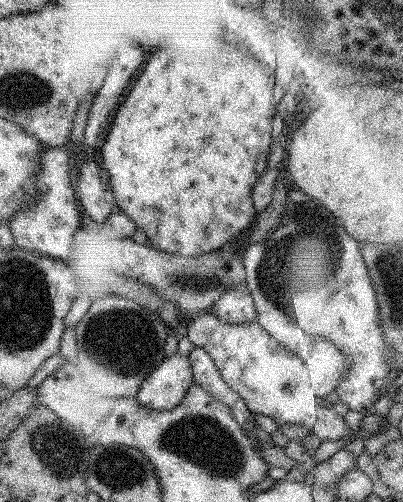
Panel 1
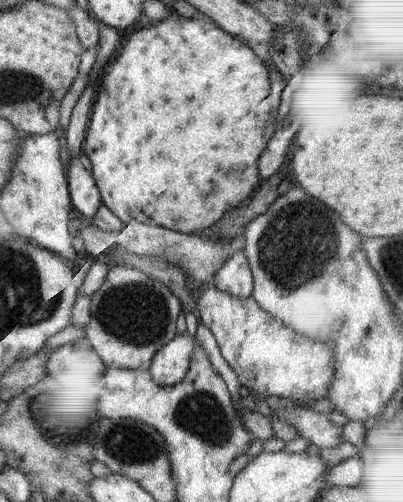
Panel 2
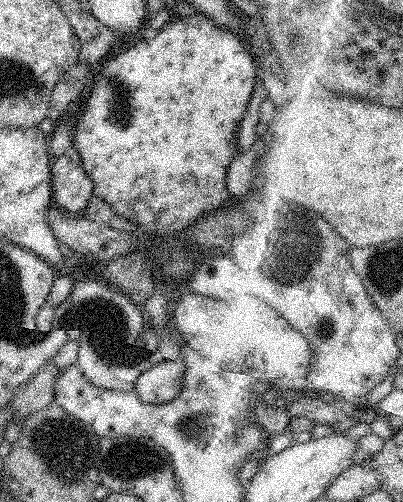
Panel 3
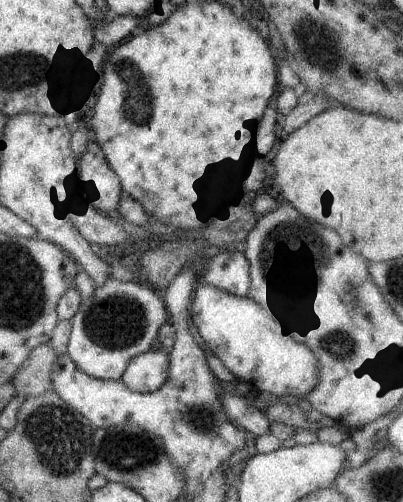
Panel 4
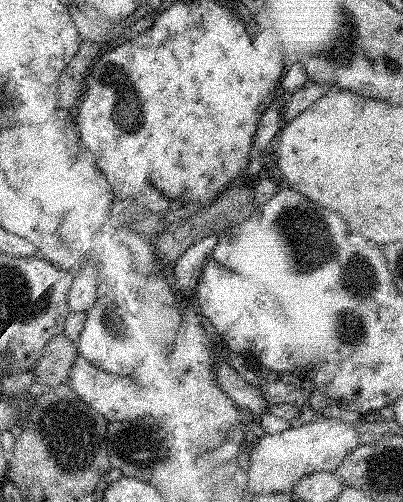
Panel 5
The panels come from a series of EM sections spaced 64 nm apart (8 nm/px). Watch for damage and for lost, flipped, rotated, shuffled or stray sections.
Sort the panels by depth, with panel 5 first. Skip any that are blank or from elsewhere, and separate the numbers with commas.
5, 4, 3, 2, 1

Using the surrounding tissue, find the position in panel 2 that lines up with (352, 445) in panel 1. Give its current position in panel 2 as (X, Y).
(354, 459)

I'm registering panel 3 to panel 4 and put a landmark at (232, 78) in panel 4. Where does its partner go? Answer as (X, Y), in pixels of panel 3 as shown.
(215, 82)

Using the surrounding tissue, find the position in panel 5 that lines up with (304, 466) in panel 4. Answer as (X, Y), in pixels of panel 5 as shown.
(310, 448)

